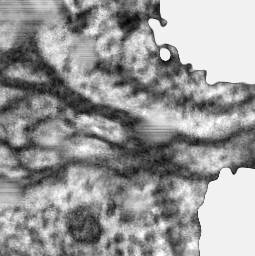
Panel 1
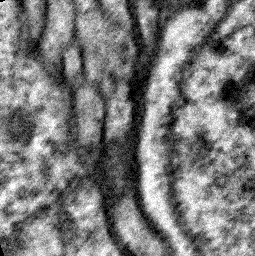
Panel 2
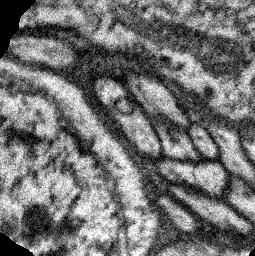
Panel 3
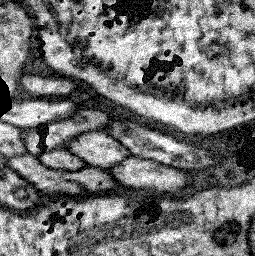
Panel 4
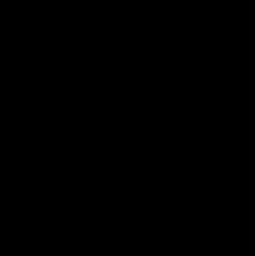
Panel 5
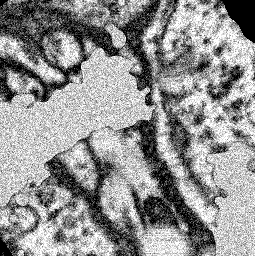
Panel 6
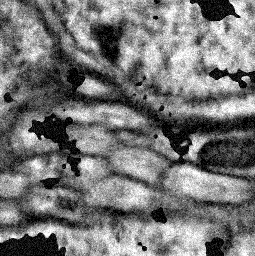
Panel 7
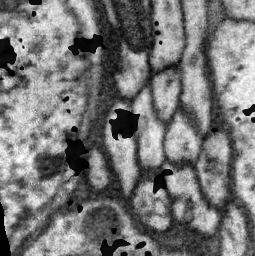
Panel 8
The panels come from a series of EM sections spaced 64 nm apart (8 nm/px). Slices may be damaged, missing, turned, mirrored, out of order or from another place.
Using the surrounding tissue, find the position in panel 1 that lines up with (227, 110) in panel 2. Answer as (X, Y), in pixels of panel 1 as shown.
(142, 28)

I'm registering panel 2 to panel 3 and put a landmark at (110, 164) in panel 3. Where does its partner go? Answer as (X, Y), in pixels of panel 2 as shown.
(163, 111)

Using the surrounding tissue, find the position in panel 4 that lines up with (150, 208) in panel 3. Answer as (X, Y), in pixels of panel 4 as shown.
(62, 73)

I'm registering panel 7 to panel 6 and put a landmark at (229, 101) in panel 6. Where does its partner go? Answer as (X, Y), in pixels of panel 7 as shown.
(171, 24)

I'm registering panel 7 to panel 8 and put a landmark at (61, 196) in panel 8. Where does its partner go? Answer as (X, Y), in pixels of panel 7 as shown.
(75, 45)

